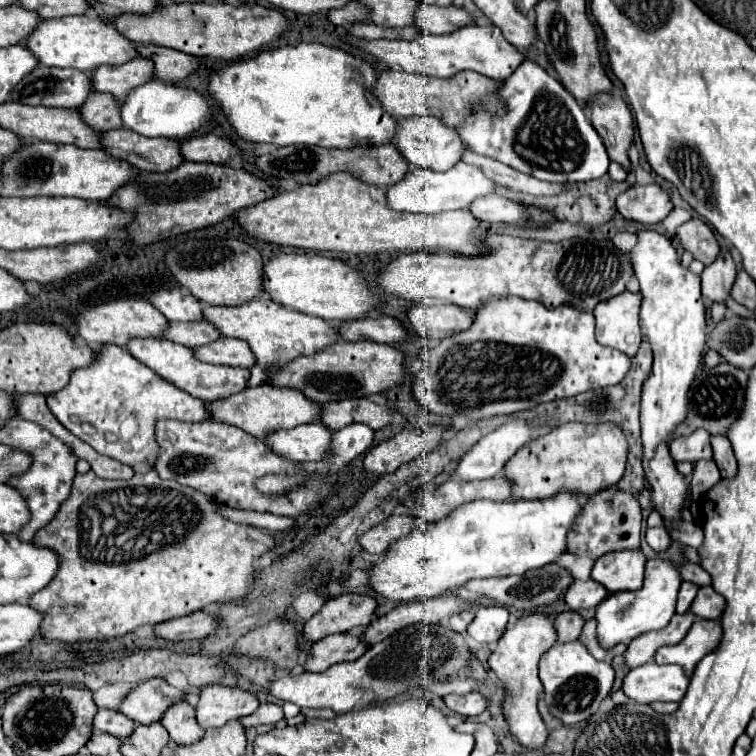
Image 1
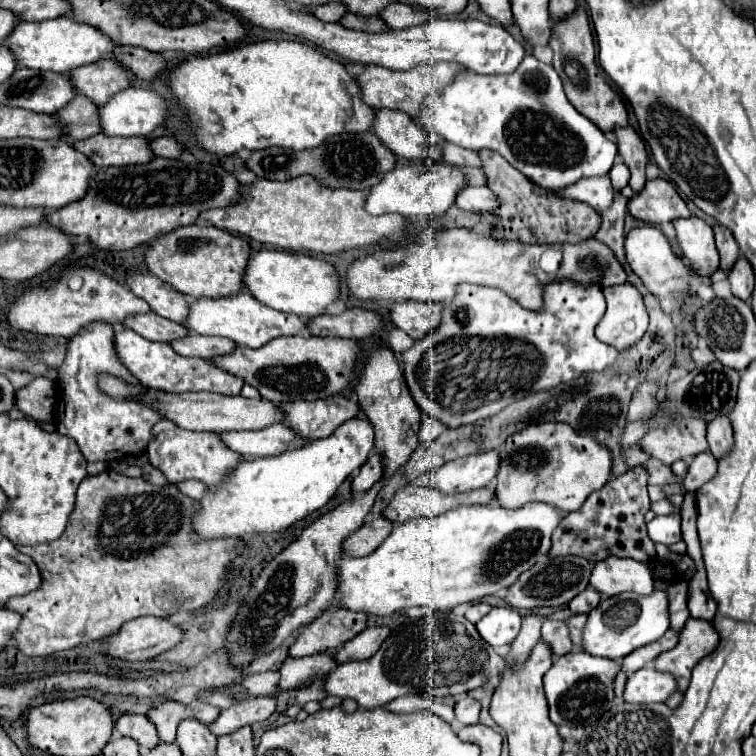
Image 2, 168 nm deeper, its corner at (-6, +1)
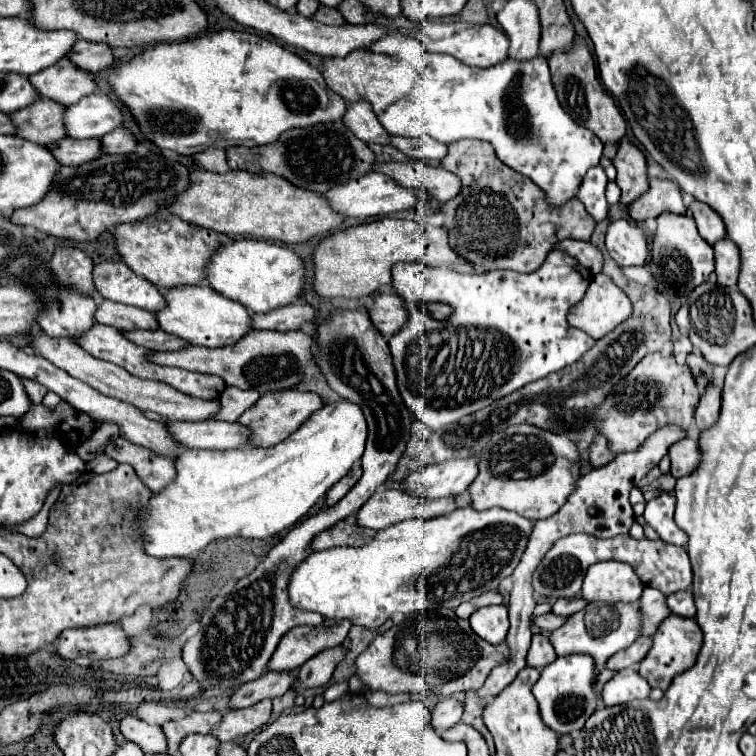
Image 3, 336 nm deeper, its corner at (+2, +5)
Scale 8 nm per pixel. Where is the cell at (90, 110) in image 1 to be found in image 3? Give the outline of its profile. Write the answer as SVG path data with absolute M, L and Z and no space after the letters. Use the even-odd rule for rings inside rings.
M41 98L39 102L17 110L11 114L17 126L17 136L27 138L37 144L53 144L67 138L65 130L65 106L51 98Z

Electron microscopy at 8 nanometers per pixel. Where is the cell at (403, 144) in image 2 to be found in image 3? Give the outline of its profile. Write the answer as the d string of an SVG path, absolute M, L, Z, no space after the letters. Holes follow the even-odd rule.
M355 102L347 106L343 122L353 130L353 134L367 144L389 144L391 134L379 124L377 114L369 102Z

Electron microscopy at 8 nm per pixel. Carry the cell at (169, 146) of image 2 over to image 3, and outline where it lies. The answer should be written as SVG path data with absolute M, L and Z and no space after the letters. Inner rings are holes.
M127 128L113 130L107 134L107 138L101 138L101 144L107 154L131 154L137 148L137 140Z

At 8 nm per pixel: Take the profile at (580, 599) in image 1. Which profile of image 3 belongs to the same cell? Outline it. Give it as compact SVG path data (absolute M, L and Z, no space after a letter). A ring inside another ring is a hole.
M575 596L575 598L559 598L553 604L553 614L559 616L571 616L579 610L583 610L583 606L587 606L587 600L583 600L583 596Z

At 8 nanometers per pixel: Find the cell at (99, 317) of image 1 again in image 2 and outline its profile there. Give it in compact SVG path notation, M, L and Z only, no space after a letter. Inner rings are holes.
M75 268L47 288L33 288L9 304L7 322L15 330L33 332L41 336L71 338L89 322L101 320L109 324L123 324L131 314L149 312L149 304L137 298L129 288L115 282L107 274L93 268Z

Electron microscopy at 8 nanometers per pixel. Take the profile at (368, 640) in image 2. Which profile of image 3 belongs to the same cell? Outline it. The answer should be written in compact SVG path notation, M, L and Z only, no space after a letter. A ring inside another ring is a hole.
M335 646L329 650L319 652L311 660L307 660L297 674L297 682L293 688L317 688L329 682L335 666L345 658L347 648L345 646Z

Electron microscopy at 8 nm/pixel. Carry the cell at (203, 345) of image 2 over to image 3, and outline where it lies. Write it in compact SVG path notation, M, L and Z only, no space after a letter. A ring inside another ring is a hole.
M133 330L133 332L125 332L125 336L131 342L151 348L155 352L161 352L161 350L175 352L175 350L183 350L185 346L189 346L187 342L183 342L183 338L175 338L173 334L167 334L163 330Z

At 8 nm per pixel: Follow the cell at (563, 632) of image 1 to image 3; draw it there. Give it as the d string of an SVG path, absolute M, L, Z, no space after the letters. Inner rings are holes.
M543 632L533 634L533 642L531 642L531 648L529 648L529 654L527 654L527 664L541 670L547 664L551 664L555 658L557 658L557 654L551 648L549 636L543 634Z

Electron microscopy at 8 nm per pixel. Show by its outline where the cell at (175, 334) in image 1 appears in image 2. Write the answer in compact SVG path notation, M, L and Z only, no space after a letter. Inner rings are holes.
M147 312L147 314L135 314L135 318L127 318L127 322L123 322L127 328L135 330L139 336L149 338L149 340L157 340L157 342L171 342L175 338L183 338L189 334L189 330L183 324L175 324L171 320L165 320L163 316L155 314L155 312Z

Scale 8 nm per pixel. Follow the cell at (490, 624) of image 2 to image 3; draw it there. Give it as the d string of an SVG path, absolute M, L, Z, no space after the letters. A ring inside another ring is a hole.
M485 606L479 608L471 618L471 628L477 636L487 640L489 644L501 644L505 642L509 620L507 620L507 606Z

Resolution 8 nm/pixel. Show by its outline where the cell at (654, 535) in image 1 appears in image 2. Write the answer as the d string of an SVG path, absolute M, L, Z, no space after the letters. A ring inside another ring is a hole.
M667 514L667 516L655 516L651 522L647 522L647 532L653 542L661 542L665 546L681 542L681 516L679 514Z

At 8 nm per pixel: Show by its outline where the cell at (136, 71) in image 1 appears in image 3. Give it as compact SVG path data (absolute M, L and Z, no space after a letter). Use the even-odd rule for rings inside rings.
M63 58L55 66L49 66L47 70L31 76L31 84L39 90L41 96L53 98L65 106L71 106L83 96L97 92L93 76L79 66L73 66L69 58Z

